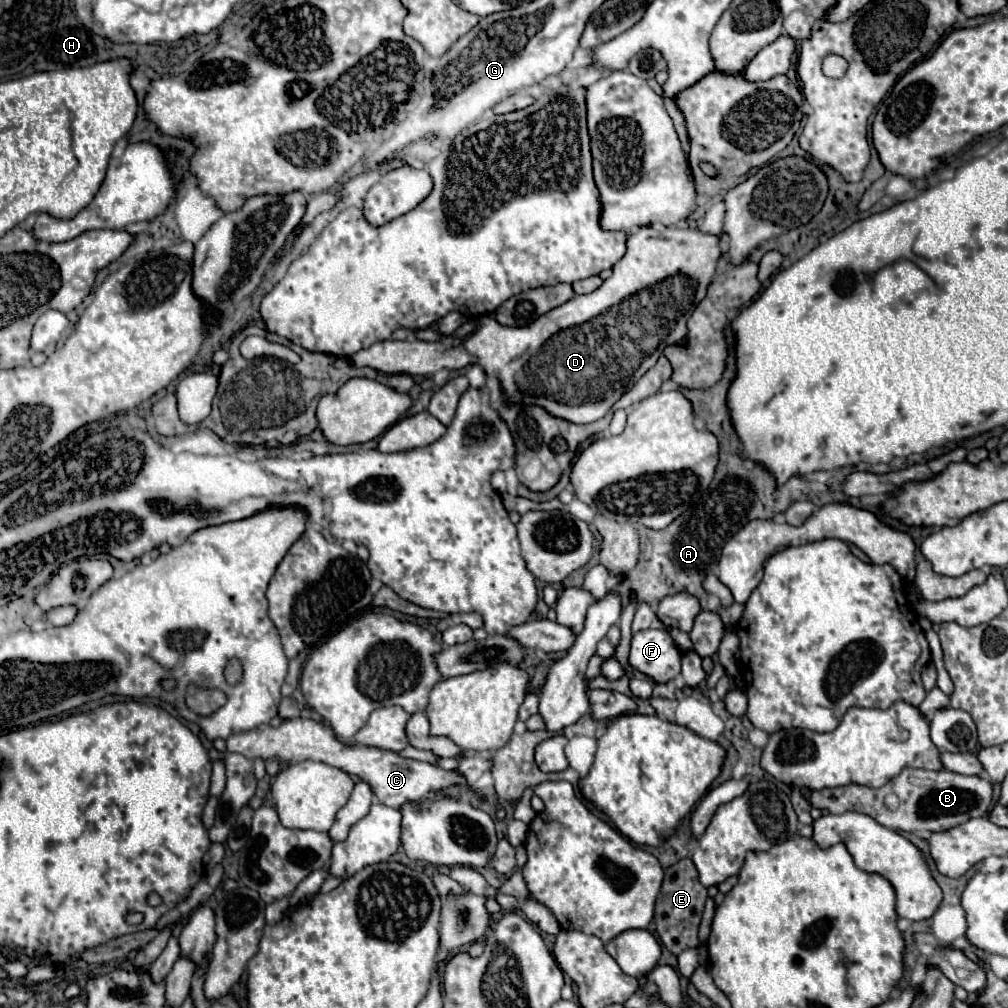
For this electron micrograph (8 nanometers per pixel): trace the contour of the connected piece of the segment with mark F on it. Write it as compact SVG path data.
M645 629L631 639L629 663L655 683L667 683L681 673L681 651L665 629Z

